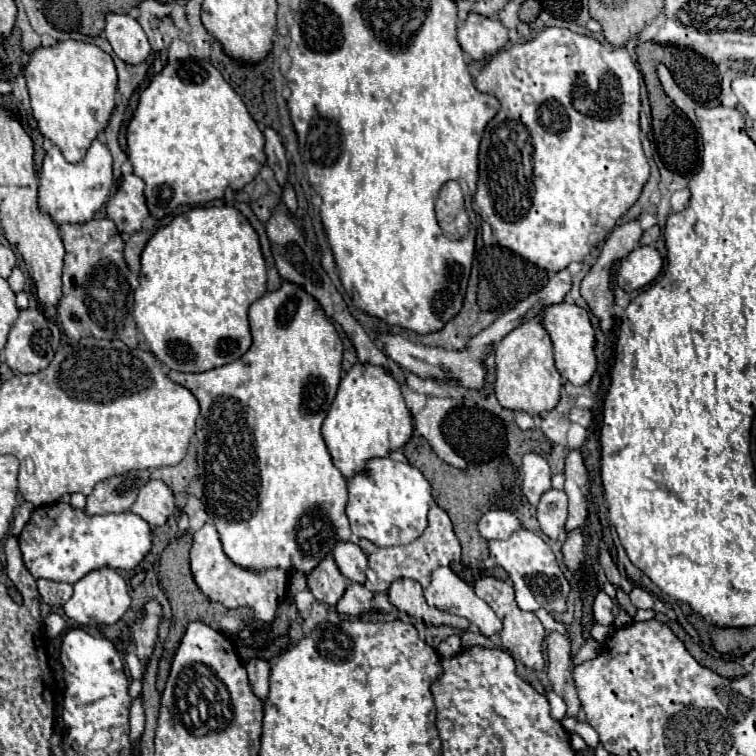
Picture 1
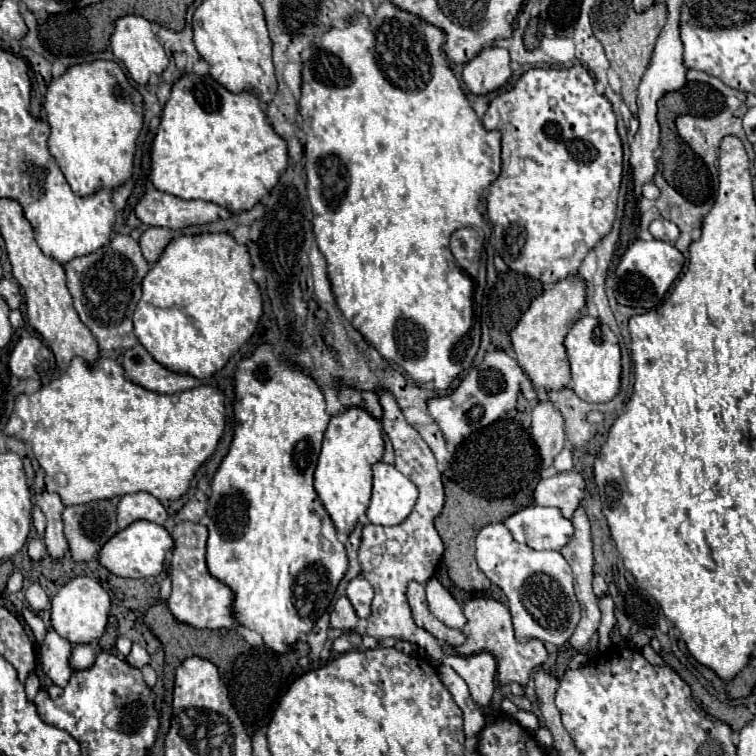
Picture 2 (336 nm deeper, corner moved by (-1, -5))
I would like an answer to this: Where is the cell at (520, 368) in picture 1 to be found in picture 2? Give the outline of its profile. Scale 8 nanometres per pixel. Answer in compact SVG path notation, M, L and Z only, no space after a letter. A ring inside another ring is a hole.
M574 273L566 279L558 281L550 291L542 293L534 299L528 311L520 317L518 325L514 327L512 347L516 353L516 361L530 377L536 389L546 391L560 391L570 383L570 361L566 357L564 337L572 329L574 321L586 313L586 281Z

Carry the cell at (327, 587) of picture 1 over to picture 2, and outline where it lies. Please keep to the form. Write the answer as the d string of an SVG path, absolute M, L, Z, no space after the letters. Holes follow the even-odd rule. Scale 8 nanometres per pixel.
M340 597L340 599L336 601L334 611L330 613L330 625L332 625L334 629L344 629L344 631L356 629L358 617L356 617L354 607L352 607L352 603L348 601L348 597Z

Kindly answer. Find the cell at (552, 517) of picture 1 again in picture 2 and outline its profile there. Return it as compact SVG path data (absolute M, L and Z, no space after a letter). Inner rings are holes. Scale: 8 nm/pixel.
M578 471L556 473L538 481L534 501L542 507L558 507L564 517L572 517L586 495L584 477Z

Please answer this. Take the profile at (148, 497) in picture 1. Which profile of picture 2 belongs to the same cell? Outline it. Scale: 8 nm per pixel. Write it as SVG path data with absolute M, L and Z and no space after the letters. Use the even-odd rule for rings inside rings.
M130 493L120 497L118 507L116 507L116 517L118 517L118 529L126 529L130 523L138 519L148 519L152 523L164 525L168 513L162 507L162 503L150 495L150 493Z

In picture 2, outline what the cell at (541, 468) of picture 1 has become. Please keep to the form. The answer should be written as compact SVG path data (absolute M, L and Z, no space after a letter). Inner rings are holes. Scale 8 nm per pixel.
M542 399L534 405L530 433L536 445L540 447L544 467L550 467L554 457L564 449L566 443L564 417L550 399Z

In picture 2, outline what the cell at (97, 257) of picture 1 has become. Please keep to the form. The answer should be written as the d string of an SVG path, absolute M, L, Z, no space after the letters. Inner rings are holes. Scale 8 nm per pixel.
M116 235L106 247L76 257L64 265L68 277L68 289L74 299L74 309L80 315L80 321L92 331L98 339L102 351L110 349L130 349L138 343L132 329L132 313L140 299L142 279L148 273L150 265L142 257L138 243L130 235Z

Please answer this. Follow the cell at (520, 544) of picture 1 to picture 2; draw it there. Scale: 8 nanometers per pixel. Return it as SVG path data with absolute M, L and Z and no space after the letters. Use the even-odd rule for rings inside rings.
M490 523L480 529L476 537L476 563L480 571L490 579L490 583L498 585L504 595L508 597L508 609L512 613L512 623L516 629L516 639L526 643L532 639L538 639L542 643L554 643L554 645L564 645L570 635L574 633L578 621L580 621L580 603L574 595L572 587L572 569L566 563L566 559L560 555L560 551L536 551L530 549L528 545L522 545L514 541L506 525L502 523Z

